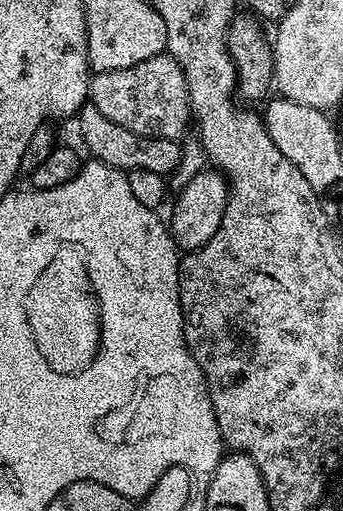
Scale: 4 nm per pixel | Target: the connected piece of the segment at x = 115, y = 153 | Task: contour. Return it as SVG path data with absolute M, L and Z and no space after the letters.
M85 105L77 111L78 134L86 145L86 150L91 159L103 162L109 166L115 166L117 170L129 172L131 170L143 170L144 172L156 172L163 176L174 173L180 164L182 147L172 138L153 138L152 136L140 136L136 132L128 132L128 128L120 128L100 112L100 108Z

